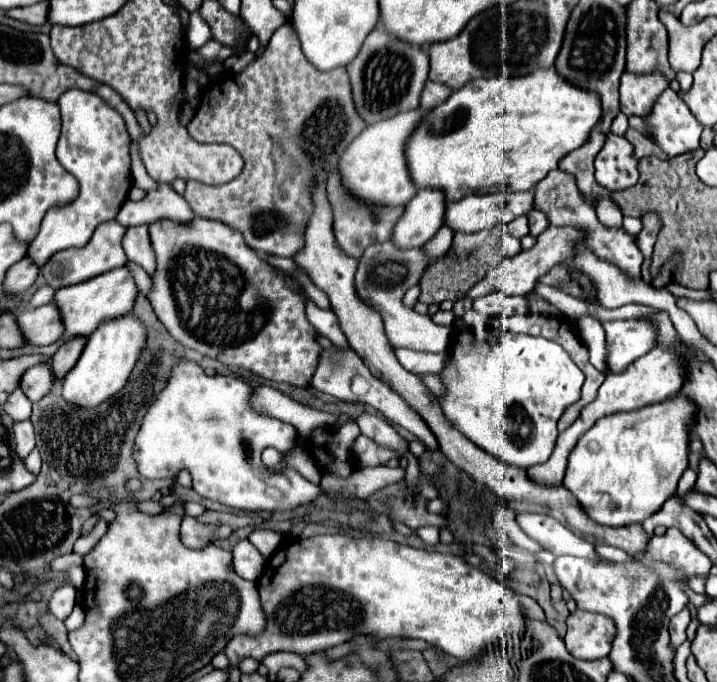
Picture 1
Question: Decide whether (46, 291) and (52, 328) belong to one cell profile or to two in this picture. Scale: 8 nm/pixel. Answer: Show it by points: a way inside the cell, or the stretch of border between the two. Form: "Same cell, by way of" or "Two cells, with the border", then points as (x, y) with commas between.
Two cells, with the border (27, 308), (40, 308), (41, 306), (44, 306), (45, 304), (49, 304), (49, 302), (54, 301)

